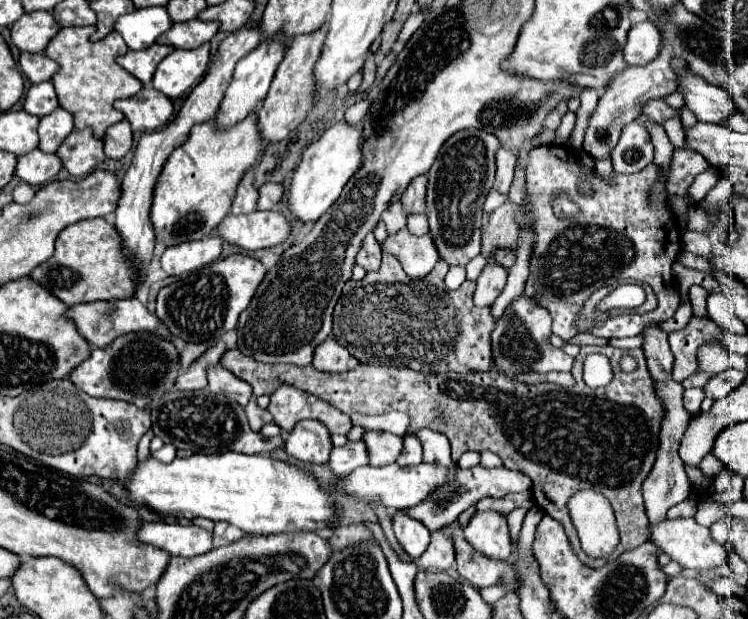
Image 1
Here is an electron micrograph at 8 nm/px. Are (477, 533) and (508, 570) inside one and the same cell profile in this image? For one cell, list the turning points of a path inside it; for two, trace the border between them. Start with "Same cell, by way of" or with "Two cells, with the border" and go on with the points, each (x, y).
Two cells, with the border (462, 531), (466, 541), (477, 552), (483, 553), (486, 557), (493, 558), (493, 560), (512, 560)

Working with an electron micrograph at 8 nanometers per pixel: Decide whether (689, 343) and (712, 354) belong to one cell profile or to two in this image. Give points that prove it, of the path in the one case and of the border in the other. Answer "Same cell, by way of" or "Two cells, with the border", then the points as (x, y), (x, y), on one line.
Two cells, with the border (681, 383), (684, 379), (695, 375), (699, 371), (699, 350), (705, 344), (720, 342)

